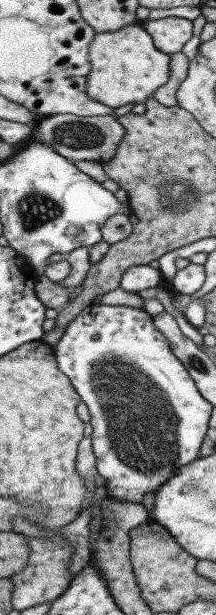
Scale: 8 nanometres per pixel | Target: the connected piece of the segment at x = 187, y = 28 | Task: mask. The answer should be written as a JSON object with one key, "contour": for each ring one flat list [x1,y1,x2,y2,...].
{"contour":[[164,17,156,21,145,20,141,25,155,48,166,54,180,52,182,45,192,37,192,21,188,19]]}

